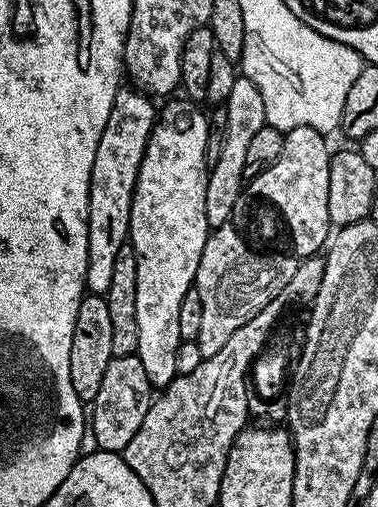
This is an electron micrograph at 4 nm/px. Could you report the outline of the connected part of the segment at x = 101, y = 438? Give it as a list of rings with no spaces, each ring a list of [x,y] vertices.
[[[138,354],[112,357],[105,368],[101,389],[97,389],[95,402],[89,407],[89,435],[95,438],[94,446],[101,451],[122,453],[129,441],[133,441],[133,433],[141,429],[152,398],[153,388],[149,377],[145,377],[145,365],[141,365]]]

